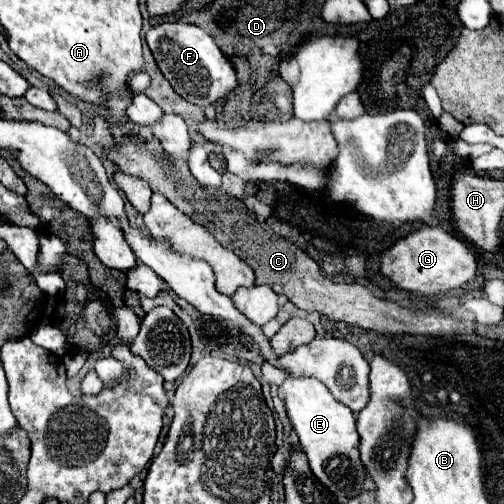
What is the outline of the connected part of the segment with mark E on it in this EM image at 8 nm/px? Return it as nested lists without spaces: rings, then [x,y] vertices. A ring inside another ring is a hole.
[[[288,375],[284,383],[280,385],[280,391],[284,395],[286,411],[292,423],[294,433],[300,439],[300,447],[304,449],[312,473],[336,495],[340,497],[358,497],[362,493],[362,485],[366,479],[366,469],[360,461],[358,453],[358,431],[354,415],[344,403],[336,401],[332,393],[312,377],[294,377]]]

